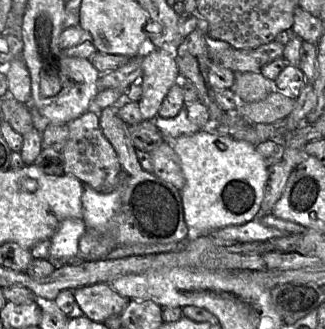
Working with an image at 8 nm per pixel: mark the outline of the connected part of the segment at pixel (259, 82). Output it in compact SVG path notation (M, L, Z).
M260 72L235 73L232 91L242 103L261 101L274 90L277 90L274 82L265 78Z

